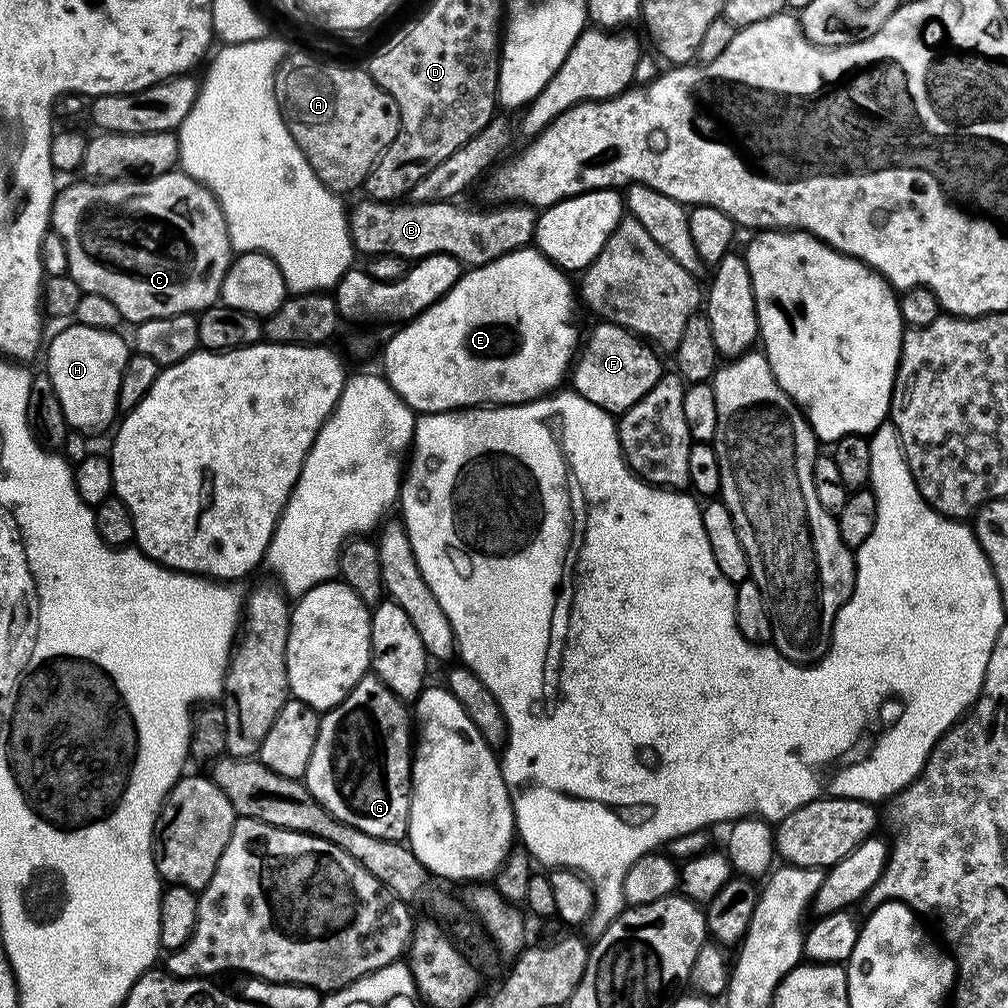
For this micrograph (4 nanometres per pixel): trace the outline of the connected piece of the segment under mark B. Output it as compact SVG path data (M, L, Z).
M364 198L361 204L353 208L351 205L348 216L353 249L357 253L365 252L368 258L398 256L412 262L444 253L465 265L477 266L529 247L534 241L538 212L531 204L504 202L496 206L500 208L488 208L485 212L459 208L456 204L385 202Z

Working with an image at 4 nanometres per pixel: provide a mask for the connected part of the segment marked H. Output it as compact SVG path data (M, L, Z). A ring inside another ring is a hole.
M76 322L73 323L74 326L70 326L62 331L60 331L52 340L48 348L48 368L46 368L46 375L50 377L51 384L54 386L55 393L58 394L58 400L60 405L62 405L64 420L67 422L68 426L71 429L76 430L86 430L88 428L96 428L104 424L111 422L115 412L118 412L119 407L119 394L120 394L120 384L126 374L127 366L129 365L128 361L128 348L130 352L130 346L127 342L127 339L124 339L118 334L119 331L107 328L96 328L88 327L85 324Z

